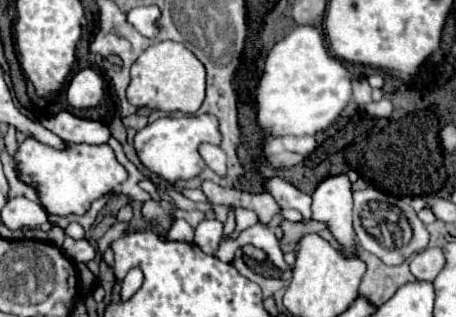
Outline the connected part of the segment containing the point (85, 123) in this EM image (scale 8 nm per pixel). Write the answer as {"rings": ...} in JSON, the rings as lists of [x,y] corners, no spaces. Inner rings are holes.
{"rings":[[[59,111],[49,117],[41,117],[39,123],[49,129],[51,133],[59,135],[63,141],[73,141],[73,143],[105,143],[109,139],[109,129],[103,121],[93,121],[93,119],[81,119],[75,117],[67,111]]]}

